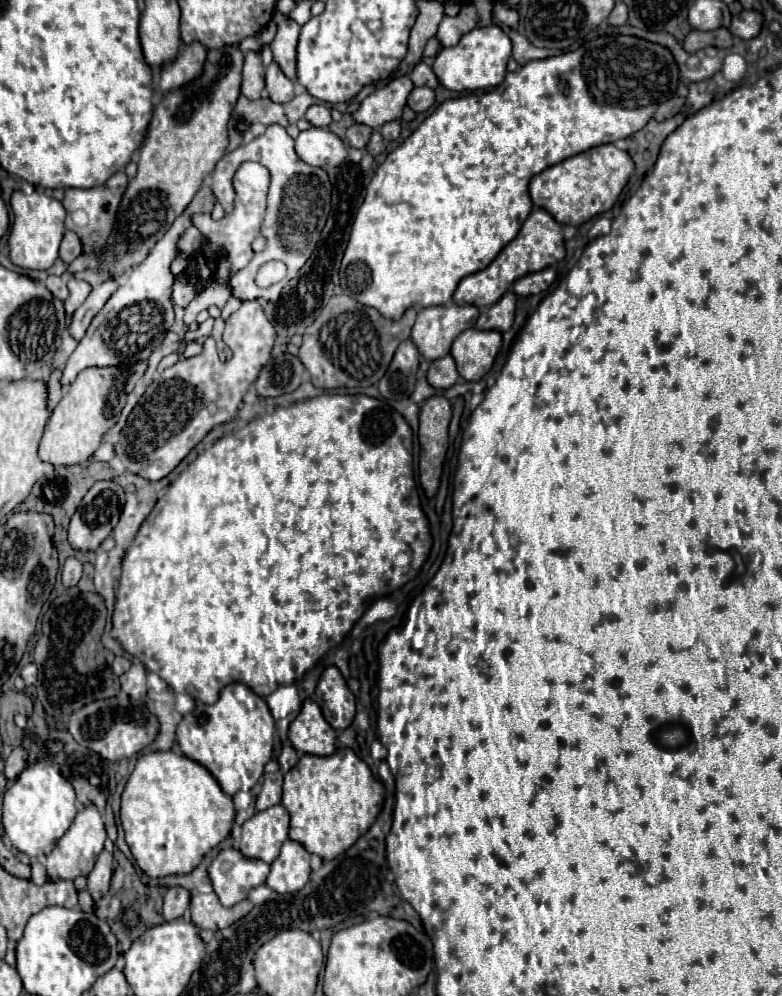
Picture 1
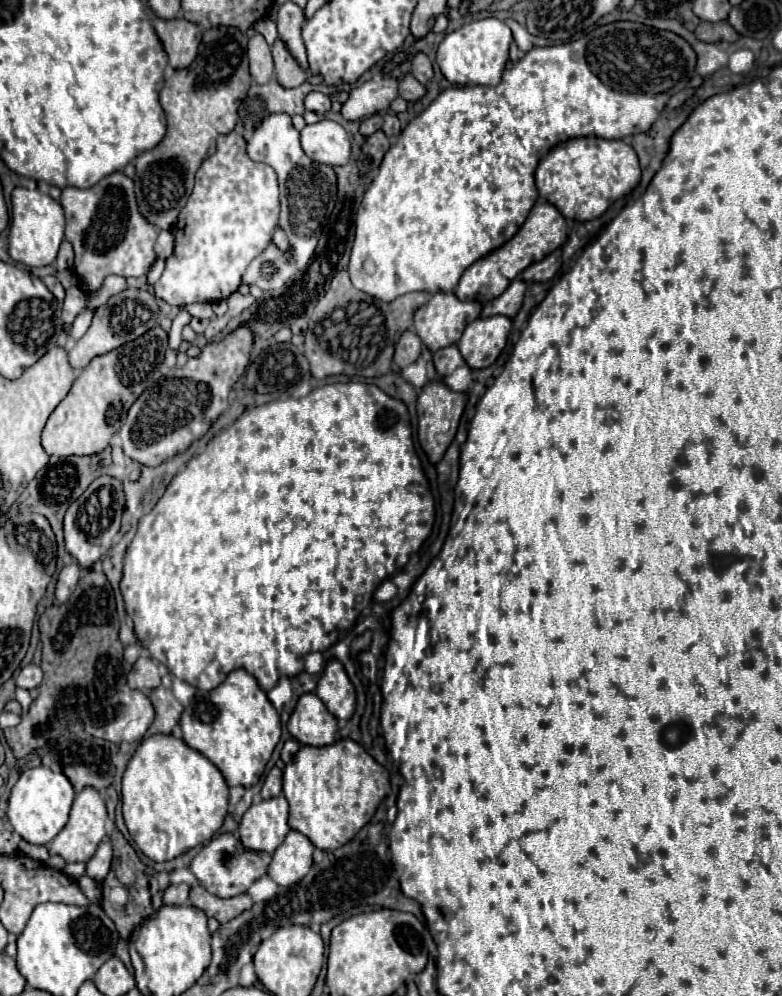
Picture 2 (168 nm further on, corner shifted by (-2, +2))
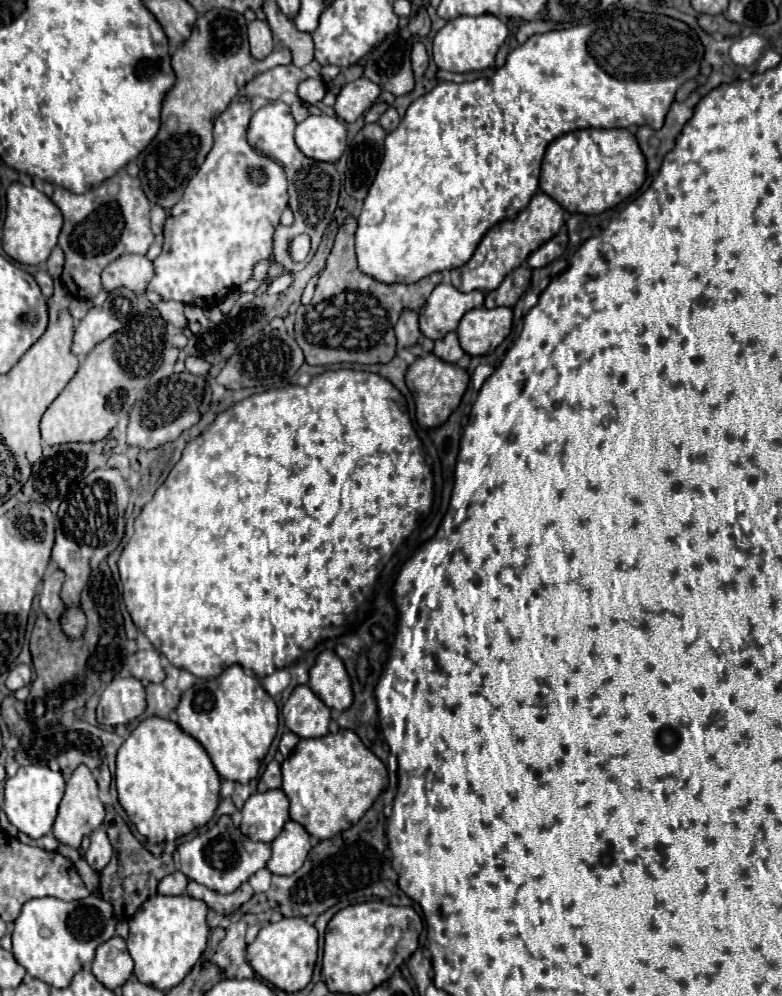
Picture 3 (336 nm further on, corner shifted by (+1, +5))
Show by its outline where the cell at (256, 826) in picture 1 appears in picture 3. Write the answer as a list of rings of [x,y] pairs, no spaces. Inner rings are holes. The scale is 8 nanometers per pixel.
[[[283,790],[255,792],[241,808],[241,832],[251,840],[263,840],[267,844],[281,832],[283,824],[289,820],[289,800]]]

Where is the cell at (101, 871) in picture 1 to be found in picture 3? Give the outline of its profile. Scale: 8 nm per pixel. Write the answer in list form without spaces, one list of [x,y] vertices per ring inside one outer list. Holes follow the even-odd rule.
[[[97,828],[91,834],[91,846],[85,852],[85,858],[87,858],[89,866],[97,872],[103,870],[107,866],[107,862],[111,860],[111,854],[113,854],[113,848],[111,848],[111,842],[107,838],[107,832],[103,828]]]

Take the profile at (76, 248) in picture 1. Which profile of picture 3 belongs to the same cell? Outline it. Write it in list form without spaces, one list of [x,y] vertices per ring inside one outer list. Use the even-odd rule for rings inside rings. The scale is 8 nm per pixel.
[[[59,246],[53,248],[51,256],[47,258],[47,272],[51,278],[59,278],[61,276],[61,270],[63,270],[63,262],[65,262],[65,256],[63,256],[63,250]]]

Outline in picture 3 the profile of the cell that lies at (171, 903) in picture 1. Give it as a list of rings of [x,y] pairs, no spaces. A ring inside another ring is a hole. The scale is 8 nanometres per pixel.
[[[173,872],[173,874],[167,874],[161,882],[159,882],[159,888],[157,892],[159,894],[165,894],[165,896],[179,896],[185,892],[187,888],[187,876],[183,876],[183,872]]]

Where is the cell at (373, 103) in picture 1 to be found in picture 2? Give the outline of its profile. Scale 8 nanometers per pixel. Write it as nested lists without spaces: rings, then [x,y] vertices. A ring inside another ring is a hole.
[[[376,75],[374,79],[354,87],[350,99],[342,105],[342,117],[348,121],[360,121],[374,113],[386,111],[398,97],[400,79],[394,75]]]

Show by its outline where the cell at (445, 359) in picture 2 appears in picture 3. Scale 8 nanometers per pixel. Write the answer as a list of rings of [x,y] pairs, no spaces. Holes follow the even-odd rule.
[[[449,332],[445,338],[435,340],[433,354],[435,354],[435,356],[439,356],[441,360],[445,360],[445,362],[455,364],[455,362],[463,356],[463,350],[461,350],[461,346],[459,346],[457,334],[455,334],[455,332]]]

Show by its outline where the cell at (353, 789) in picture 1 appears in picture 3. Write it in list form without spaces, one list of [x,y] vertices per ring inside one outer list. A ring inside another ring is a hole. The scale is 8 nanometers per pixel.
[[[339,730],[335,734],[325,734],[321,738],[303,738],[283,762],[283,792],[291,802],[291,820],[303,824],[303,828],[319,838],[327,840],[337,832],[343,832],[359,822],[359,818],[369,810],[375,798],[385,790],[385,764],[359,740],[353,730]]]

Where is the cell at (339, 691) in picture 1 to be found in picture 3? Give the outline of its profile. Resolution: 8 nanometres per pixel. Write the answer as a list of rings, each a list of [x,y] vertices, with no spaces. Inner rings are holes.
[[[323,650],[309,670],[307,686],[327,704],[327,708],[345,710],[353,702],[351,682],[343,660],[333,650]]]

